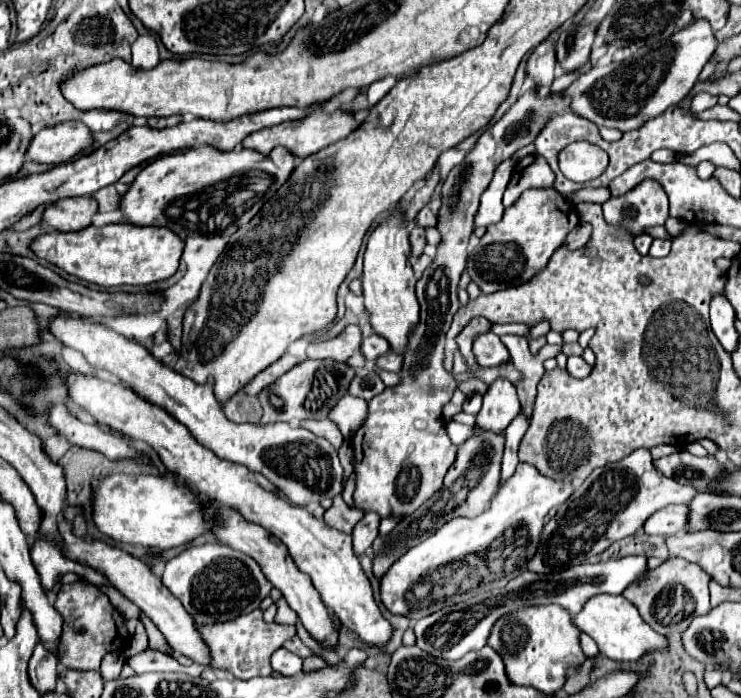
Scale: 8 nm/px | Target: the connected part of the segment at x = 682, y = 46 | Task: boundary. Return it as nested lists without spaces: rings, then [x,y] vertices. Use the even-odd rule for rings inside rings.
[[[697,18],[693,22],[689,22],[685,28],[673,32],[671,38],[667,40],[659,40],[653,42],[651,46],[641,46],[633,52],[631,58],[627,58],[625,62],[611,62],[607,66],[593,66],[589,72],[581,74],[567,90],[565,94],[571,94],[571,110],[583,118],[589,118],[591,122],[599,124],[599,126],[607,126],[607,128],[619,128],[621,132],[633,130],[643,126],[649,118],[655,118],[659,114],[663,114],[669,106],[681,102],[693,88],[699,72],[703,70],[703,66],[707,64],[707,60],[711,58],[711,54],[717,48],[717,38],[715,32],[711,28],[711,24],[703,18]]]

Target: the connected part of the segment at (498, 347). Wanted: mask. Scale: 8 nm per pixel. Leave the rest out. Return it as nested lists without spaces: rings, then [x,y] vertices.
[[[493,332],[477,336],[477,340],[473,342],[473,354],[481,366],[499,366],[501,362],[509,360],[505,344]]]

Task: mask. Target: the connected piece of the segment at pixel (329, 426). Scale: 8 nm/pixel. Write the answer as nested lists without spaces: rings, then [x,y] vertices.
[[[327,418],[325,420],[303,420],[303,422],[299,422],[299,426],[303,426],[303,428],[311,430],[313,434],[329,440],[335,448],[339,448],[341,442],[343,442],[343,436],[341,436],[339,428],[331,420],[327,420]]]

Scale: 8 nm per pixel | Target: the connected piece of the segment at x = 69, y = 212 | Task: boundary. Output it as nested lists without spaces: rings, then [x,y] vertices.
[[[91,196],[77,198],[61,198],[59,202],[47,204],[41,220],[59,232],[75,232],[87,228],[91,224],[91,216],[97,206]]]

